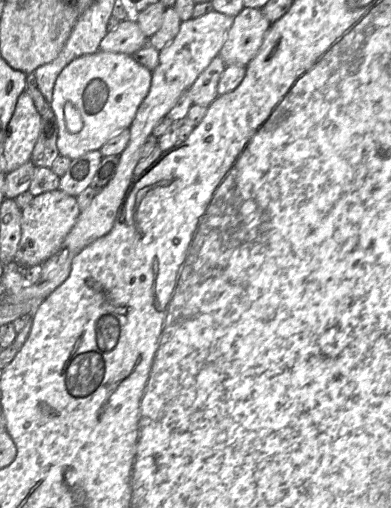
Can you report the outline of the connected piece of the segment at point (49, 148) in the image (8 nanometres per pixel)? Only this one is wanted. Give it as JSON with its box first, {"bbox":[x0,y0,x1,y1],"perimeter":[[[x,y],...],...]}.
{"bbox":[25,74,60,168],"perimeter":[[[34,74],[26,77],[25,91],[31,97],[36,110],[41,116],[39,137],[32,151],[30,162],[36,168],[51,168],[60,156],[57,149],[58,125],[51,105],[38,89]]]}

